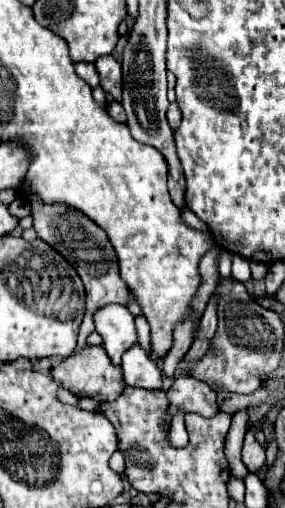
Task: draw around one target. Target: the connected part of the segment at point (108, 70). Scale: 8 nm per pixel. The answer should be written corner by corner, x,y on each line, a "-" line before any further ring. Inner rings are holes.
100,56
96,62
96,70
100,74
100,86
120,102
122,94
122,68
112,56

